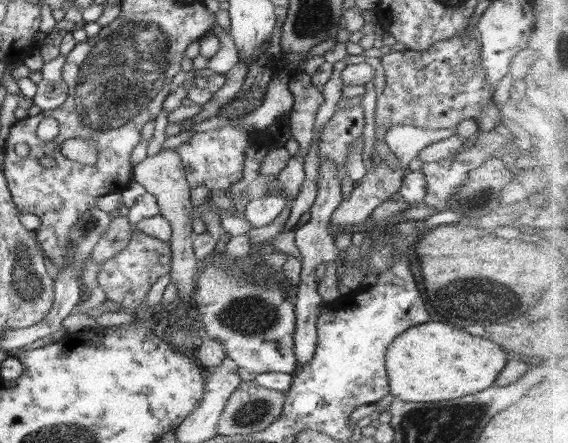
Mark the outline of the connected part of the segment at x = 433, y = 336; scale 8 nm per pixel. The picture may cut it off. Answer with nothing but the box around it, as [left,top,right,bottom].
[385,318,509,403]

